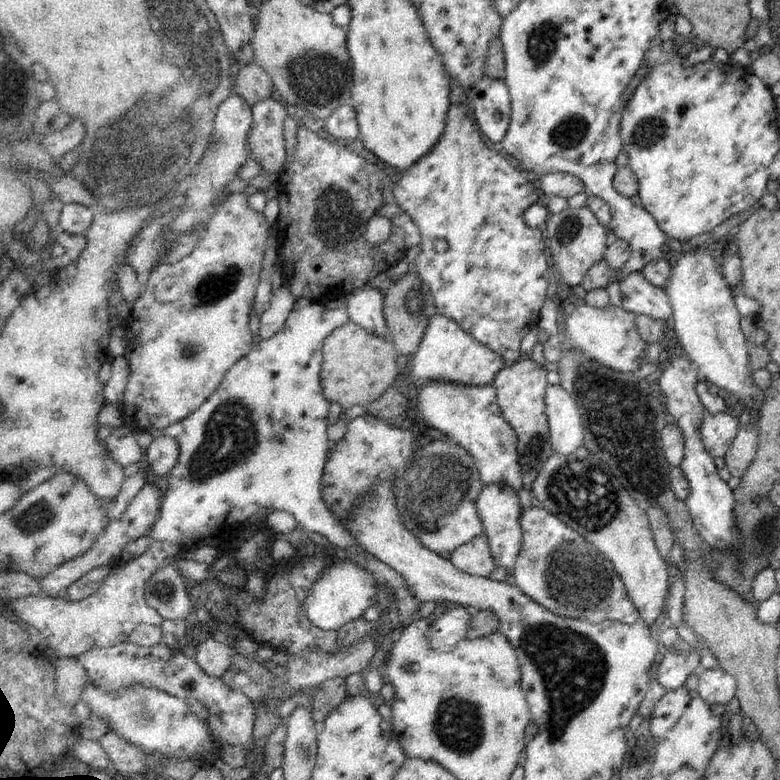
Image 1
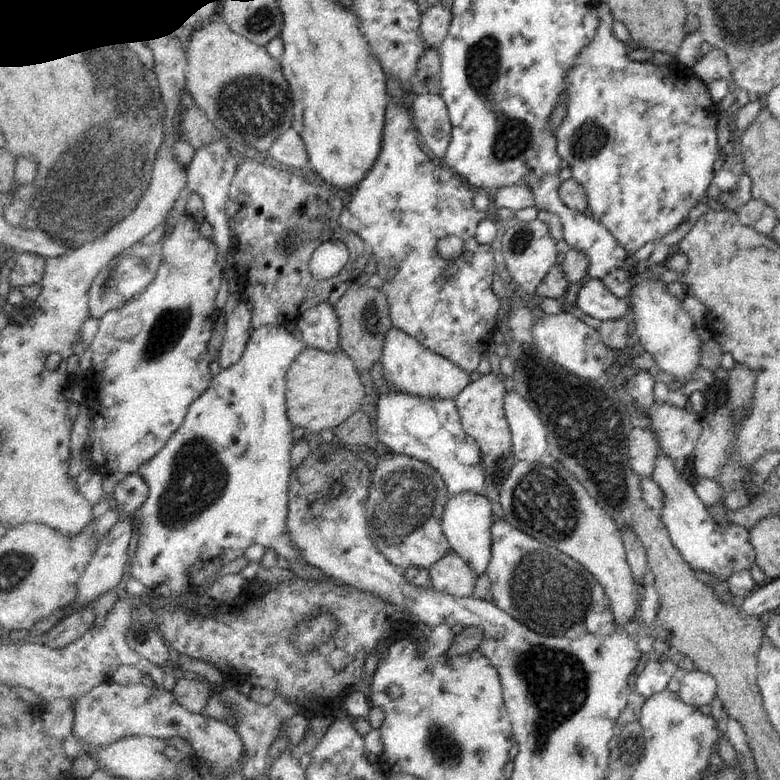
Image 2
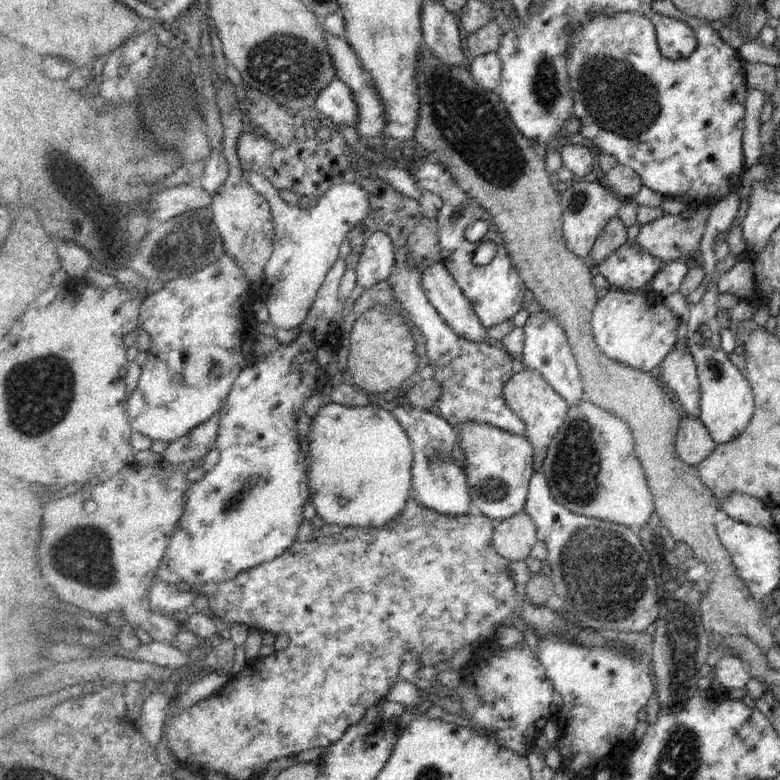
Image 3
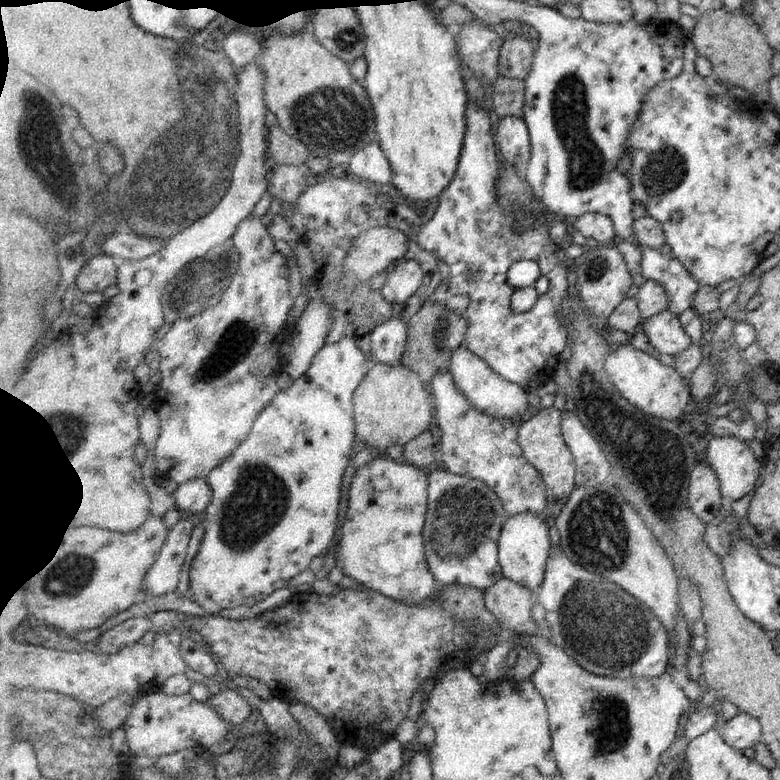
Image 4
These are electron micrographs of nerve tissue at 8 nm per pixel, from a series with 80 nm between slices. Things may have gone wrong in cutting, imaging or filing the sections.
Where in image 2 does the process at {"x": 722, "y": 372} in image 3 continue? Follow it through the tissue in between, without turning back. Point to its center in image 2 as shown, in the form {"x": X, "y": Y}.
{"x": 678, "y": 431}

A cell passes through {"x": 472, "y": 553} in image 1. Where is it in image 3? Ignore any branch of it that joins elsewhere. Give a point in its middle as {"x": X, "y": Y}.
{"x": 515, "y": 539}

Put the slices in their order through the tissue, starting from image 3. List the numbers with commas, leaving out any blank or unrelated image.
3, 4, 2, 1

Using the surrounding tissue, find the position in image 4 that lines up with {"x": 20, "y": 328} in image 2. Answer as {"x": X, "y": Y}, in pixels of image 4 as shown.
{"x": 88, "y": 330}

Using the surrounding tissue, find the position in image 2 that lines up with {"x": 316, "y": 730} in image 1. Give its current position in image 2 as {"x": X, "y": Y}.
{"x": 301, "y": 761}

